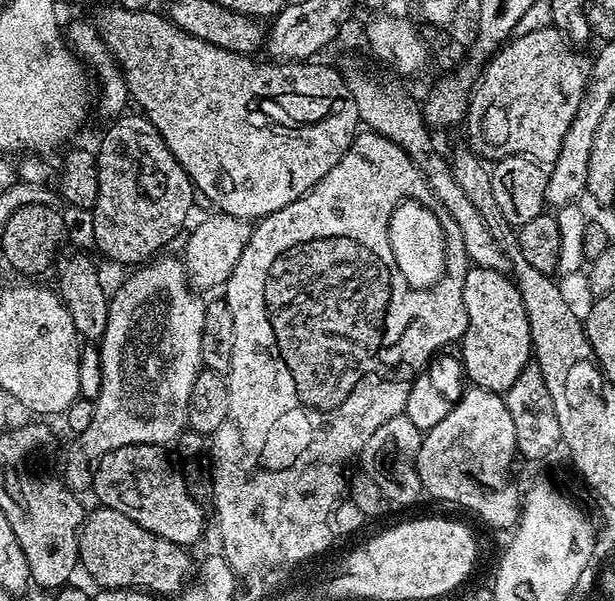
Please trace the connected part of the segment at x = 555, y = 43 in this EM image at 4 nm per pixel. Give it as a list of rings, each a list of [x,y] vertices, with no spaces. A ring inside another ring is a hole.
[[[549,27],[514,37],[485,62],[480,80],[470,94],[470,108],[464,122],[464,129],[470,132],[468,145],[478,157],[490,163],[505,157],[532,157],[539,163],[553,163],[558,158],[590,79],[588,57],[576,50],[558,29]]]

